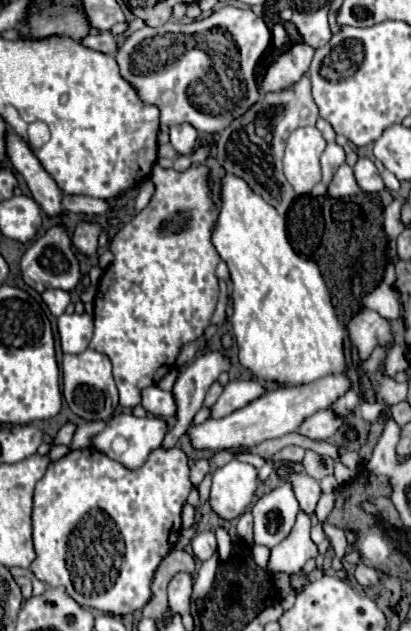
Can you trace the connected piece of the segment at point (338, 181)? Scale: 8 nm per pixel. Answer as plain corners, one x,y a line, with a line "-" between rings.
342,164
328,184
328,194
334,198
342,198
342,196
354,196
358,192
360,192
360,188
354,180
352,168
348,164

